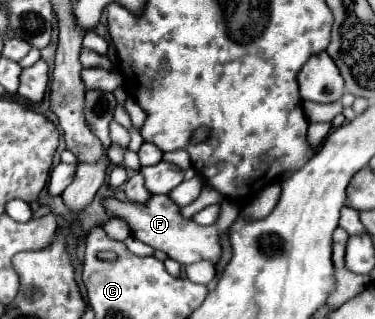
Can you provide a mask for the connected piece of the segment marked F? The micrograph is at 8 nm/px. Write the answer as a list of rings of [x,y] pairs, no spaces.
[[[151,196],[149,204],[133,204],[133,202],[119,202],[115,198],[109,198],[105,202],[105,208],[109,212],[113,212],[115,216],[123,218],[133,236],[145,244],[149,244],[155,250],[163,250],[169,258],[177,260],[179,264],[187,266],[187,264],[195,264],[201,260],[207,260],[211,264],[219,264],[221,256],[223,256],[223,248],[221,248],[221,236],[227,236],[233,222],[237,220],[237,212],[239,212],[239,204],[233,200],[223,200],[221,202],[221,212],[215,224],[211,226],[199,226],[193,220],[187,220],[179,214],[179,206],[171,202],[169,196]]]

